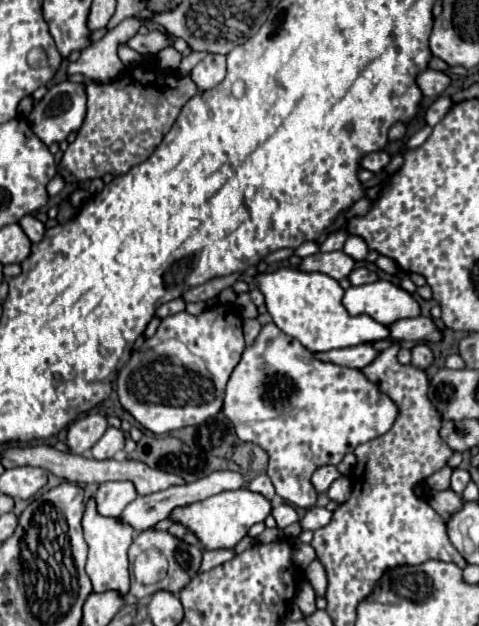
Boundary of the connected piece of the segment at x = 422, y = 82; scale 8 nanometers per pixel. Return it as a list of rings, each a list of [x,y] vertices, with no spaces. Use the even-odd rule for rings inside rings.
[[[422,70],[416,78],[416,84],[420,86],[422,94],[428,98],[440,96],[444,92],[444,88],[450,84],[450,76],[444,72],[436,72],[436,70]]]

